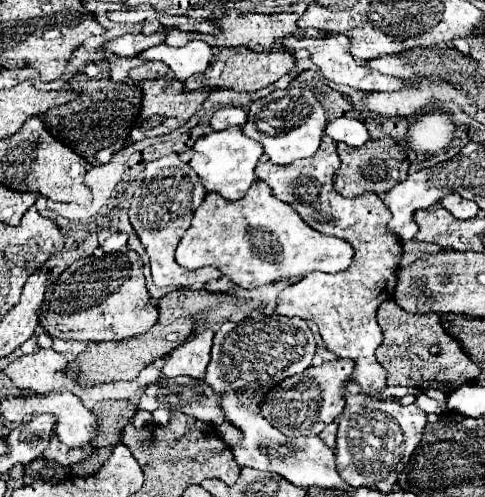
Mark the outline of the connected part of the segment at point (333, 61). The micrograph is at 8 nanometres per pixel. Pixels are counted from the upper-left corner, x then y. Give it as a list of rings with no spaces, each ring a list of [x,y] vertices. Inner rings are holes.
[[[327,35],[327,37],[321,37],[321,39],[285,37],[279,43],[281,43],[281,49],[285,49],[289,53],[295,53],[299,49],[307,49],[309,51],[309,59],[321,69],[321,73],[325,75],[325,79],[329,79],[333,83],[343,83],[343,85],[361,89],[365,93],[371,93],[371,91],[395,91],[395,89],[401,89],[401,87],[407,85],[405,81],[397,81],[395,77],[387,77],[387,75],[383,75],[379,71],[371,71],[371,69],[367,69],[363,65],[363,61],[357,61],[355,57],[351,57],[351,53],[347,53],[349,39],[345,35]]]

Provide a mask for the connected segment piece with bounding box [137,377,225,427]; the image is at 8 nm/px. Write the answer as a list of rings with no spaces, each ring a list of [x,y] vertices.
[[[191,377],[159,379],[157,383],[147,385],[137,409],[149,413],[153,413],[155,409],[181,411],[195,415],[215,427],[225,419],[219,407],[219,395],[215,395],[211,387],[205,387],[205,381]]]

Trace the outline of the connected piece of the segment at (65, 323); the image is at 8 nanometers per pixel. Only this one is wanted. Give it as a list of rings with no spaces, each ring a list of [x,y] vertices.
[[[135,251],[103,253],[75,261],[45,293],[43,307],[39,307],[39,325],[53,339],[121,341],[147,333],[155,323],[157,305],[147,293],[143,261]]]

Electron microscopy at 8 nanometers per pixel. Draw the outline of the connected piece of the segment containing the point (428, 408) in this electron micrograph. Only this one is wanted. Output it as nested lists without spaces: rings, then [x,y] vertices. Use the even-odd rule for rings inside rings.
[[[424,394],[417,395],[417,405],[419,405],[419,407],[421,407],[421,409],[427,414],[436,414],[439,416],[447,411],[446,404],[434,402],[433,399]]]

